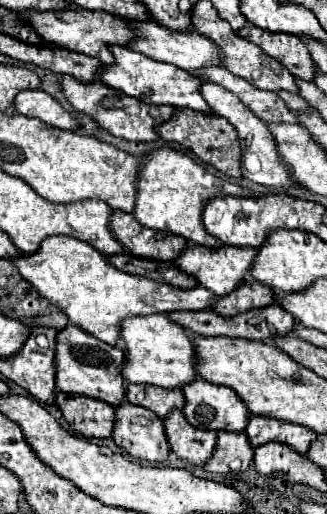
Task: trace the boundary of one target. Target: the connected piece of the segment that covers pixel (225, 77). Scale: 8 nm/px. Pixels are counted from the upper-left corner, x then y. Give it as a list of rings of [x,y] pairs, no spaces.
[[[218,65],[202,67],[202,71],[198,71],[196,77],[200,81],[218,83],[224,89],[228,89],[230,93],[234,93],[262,121],[298,123],[294,119],[294,115],[290,115],[286,103],[282,103],[282,99],[276,93],[272,93],[272,91],[260,91],[254,85],[250,85],[248,81],[244,81],[242,77],[236,77],[230,71],[226,71],[224,67],[218,67]]]

